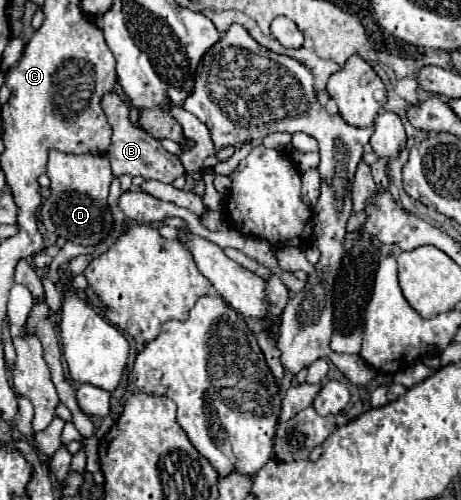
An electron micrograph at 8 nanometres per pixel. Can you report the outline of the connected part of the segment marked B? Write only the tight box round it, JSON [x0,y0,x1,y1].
[101,92,185,184]

